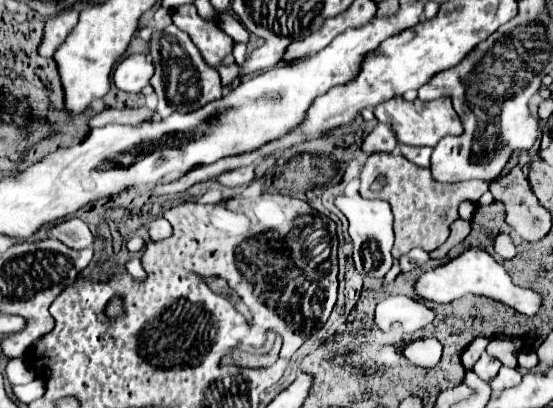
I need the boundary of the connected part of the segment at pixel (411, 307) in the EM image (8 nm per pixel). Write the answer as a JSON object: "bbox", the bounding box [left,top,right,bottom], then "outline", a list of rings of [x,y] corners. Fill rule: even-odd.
{"bbox":[375,296,435,334],"outline":[[[387,296],[375,310],[375,322],[383,332],[389,332],[393,324],[399,324],[403,332],[413,334],[431,324],[433,318],[435,312],[429,306],[409,296]]]}

